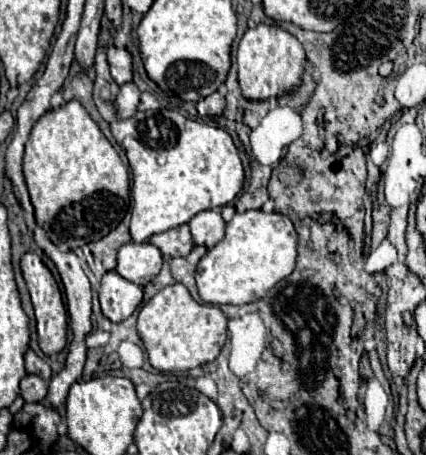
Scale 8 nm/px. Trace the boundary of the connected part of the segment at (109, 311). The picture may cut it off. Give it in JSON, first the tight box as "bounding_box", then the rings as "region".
{"bounding_box":[99,270,143,322],"region":[[[115,270],[107,272],[101,280],[99,302],[103,314],[111,322],[123,322],[129,318],[143,300],[143,288],[121,278]]]}

